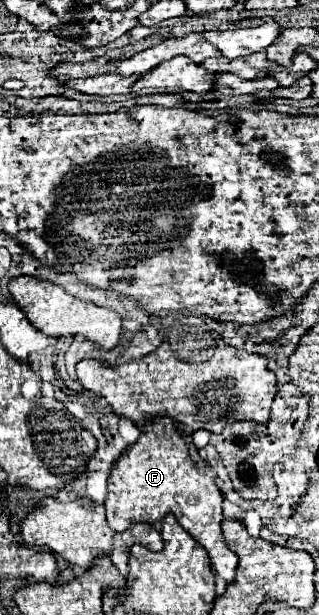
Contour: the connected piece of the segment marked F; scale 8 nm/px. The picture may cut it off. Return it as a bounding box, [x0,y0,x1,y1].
[104,425,238,583]

